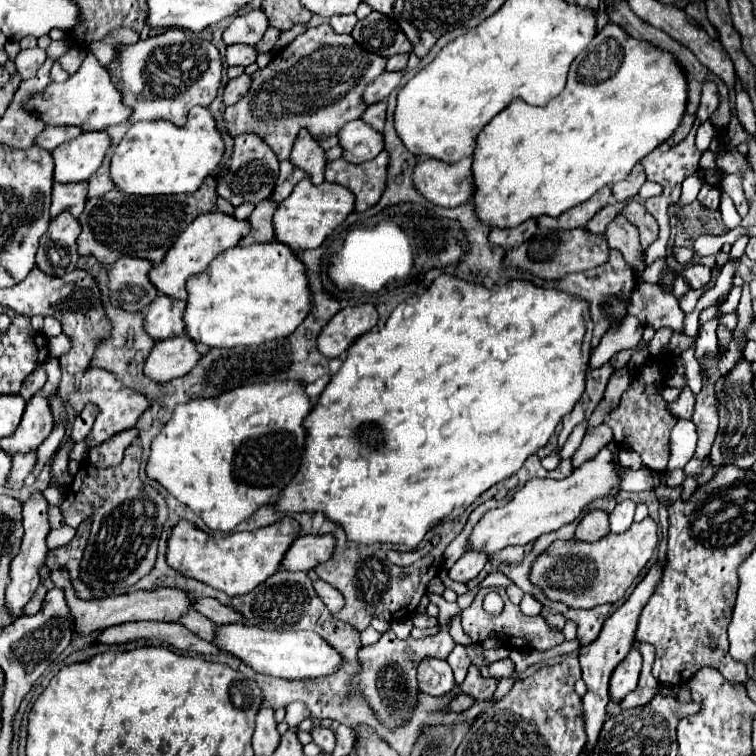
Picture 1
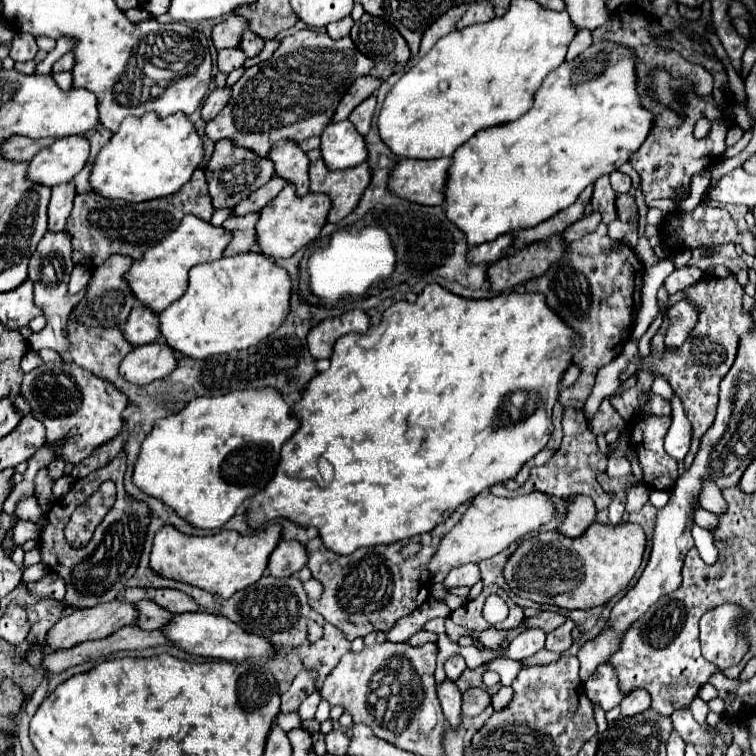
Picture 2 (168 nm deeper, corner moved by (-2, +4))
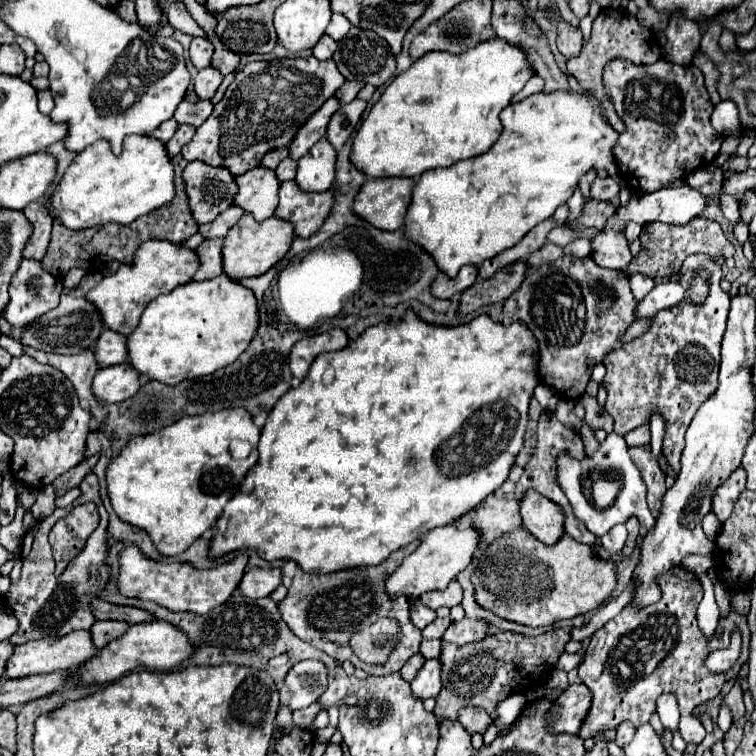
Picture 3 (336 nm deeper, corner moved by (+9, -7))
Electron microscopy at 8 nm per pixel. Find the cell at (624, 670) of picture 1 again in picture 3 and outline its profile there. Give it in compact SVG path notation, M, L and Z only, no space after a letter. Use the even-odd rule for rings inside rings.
M571 684L557 698L557 712L551 718L549 728L553 728L553 732L577 734L591 708L591 702L593 702L593 694L585 684Z

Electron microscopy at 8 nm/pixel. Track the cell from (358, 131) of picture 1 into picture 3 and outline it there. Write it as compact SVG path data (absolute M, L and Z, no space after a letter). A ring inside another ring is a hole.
M319 140L301 160L297 168L297 184L307 192L325 192L335 182L337 150L329 140Z

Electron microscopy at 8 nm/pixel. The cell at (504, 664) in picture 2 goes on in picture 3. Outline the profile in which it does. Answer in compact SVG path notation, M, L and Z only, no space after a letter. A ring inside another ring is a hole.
M632 577L625 590L617 597L609 601L606 605L602 606L590 619L588 624L585 624L581 630L573 630L571 632L571 640L587 640L593 632L596 632L611 618L614 618L621 610L631 601L633 596L633 588L635 580Z

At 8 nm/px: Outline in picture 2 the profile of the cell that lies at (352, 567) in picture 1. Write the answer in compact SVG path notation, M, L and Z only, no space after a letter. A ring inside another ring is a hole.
M468 503L460 505L444 523L434 527L432 531L418 537L418 543L422 549L418 555L404 559L402 547L408 545L408 541L400 541L394 545L378 545L378 547L366 547L356 549L348 557L334 555L328 551L320 537L312 539L306 545L308 551L308 563L306 567L312 571L312 577L322 583L324 591L318 601L310 599L310 605L316 613L320 613L328 623L336 625L348 641L354 641L356 637L366 637L372 631L388 633L398 619L410 615L414 609L418 609L430 595L430 575L428 575L428 561L432 559L440 539L460 521L460 515L466 511Z

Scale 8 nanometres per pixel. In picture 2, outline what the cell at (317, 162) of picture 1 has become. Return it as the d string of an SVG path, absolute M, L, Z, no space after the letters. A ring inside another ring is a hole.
M278 141L268 153L274 163L274 175L296 185L296 195L304 197L308 193L308 157L294 141Z

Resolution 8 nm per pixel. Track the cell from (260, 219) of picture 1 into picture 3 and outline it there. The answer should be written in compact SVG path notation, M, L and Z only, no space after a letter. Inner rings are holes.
M213 238L213 240L203 240L201 246L197 248L197 254L201 258L201 268L193 276L193 280L207 280L213 276L223 274L223 260L221 260L221 248L223 248L223 238Z

